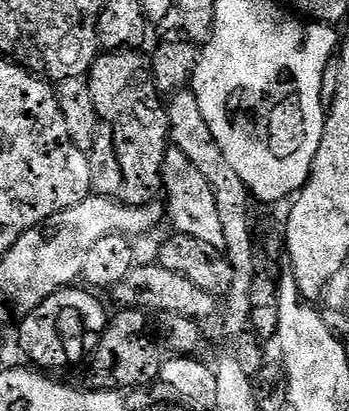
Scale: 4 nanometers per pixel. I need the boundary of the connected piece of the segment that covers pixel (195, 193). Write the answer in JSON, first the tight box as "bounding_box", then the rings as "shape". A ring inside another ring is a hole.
{"bounding_box":[161,147,224,251],"shape":[[[176,147],[165,151],[161,168],[161,188],[163,197],[169,200],[167,217],[173,220],[173,229],[191,239],[201,241],[214,251],[224,250],[223,222],[219,219],[219,208],[216,206],[215,193],[207,179],[199,173],[191,160]]]}

